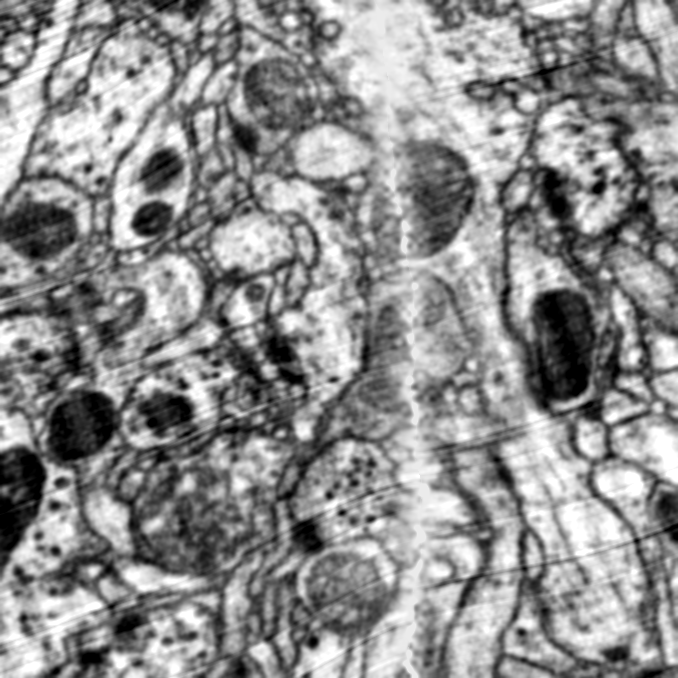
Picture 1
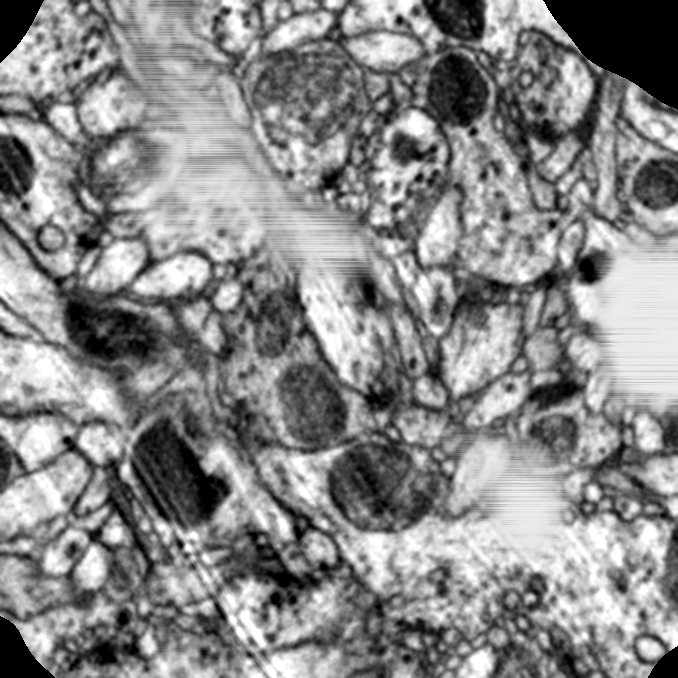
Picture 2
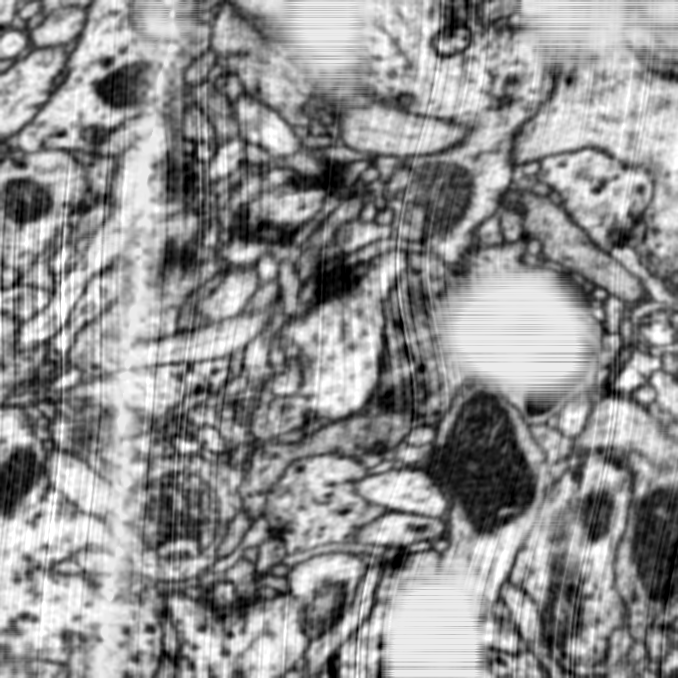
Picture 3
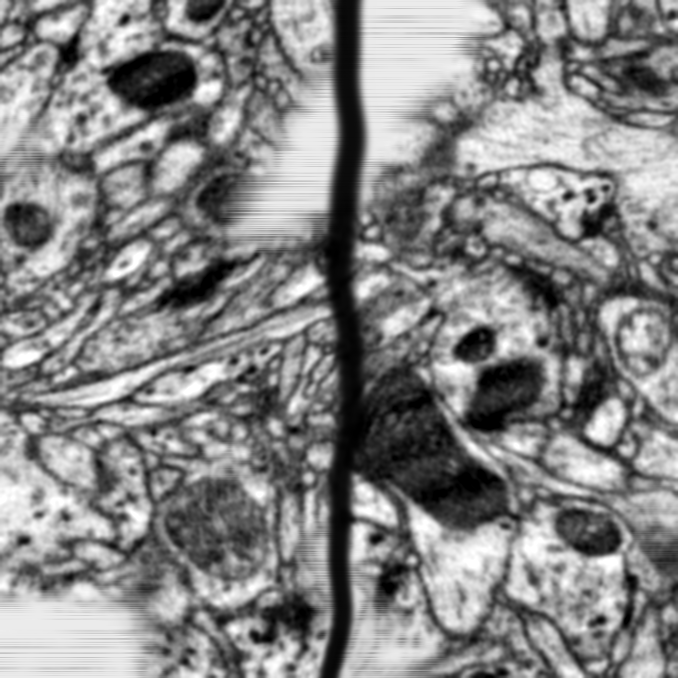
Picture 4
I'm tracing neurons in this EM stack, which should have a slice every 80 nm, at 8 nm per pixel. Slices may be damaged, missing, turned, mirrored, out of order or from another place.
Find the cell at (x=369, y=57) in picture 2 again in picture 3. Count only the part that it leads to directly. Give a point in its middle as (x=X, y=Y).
(x=95, y=495)

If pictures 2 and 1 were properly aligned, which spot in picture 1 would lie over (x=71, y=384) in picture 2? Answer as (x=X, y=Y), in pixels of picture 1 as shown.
(x=555, y=488)

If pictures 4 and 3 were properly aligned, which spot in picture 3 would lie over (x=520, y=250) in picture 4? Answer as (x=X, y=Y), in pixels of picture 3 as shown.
(x=550, y=250)

